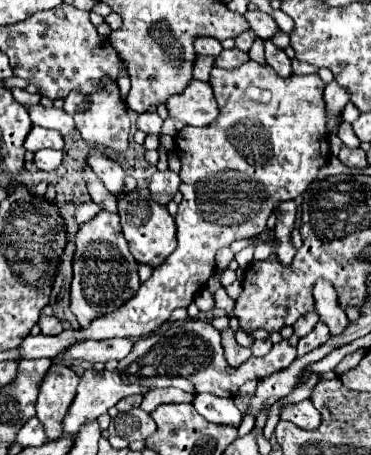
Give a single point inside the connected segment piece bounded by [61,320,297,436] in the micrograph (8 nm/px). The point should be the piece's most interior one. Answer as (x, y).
(187, 355)

